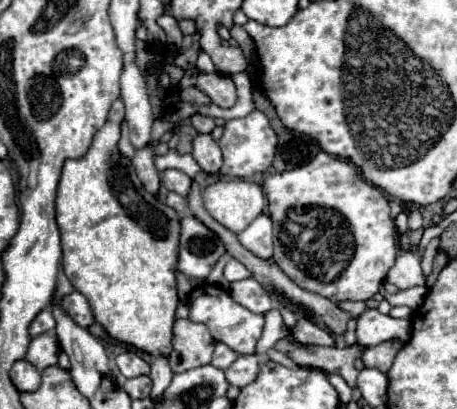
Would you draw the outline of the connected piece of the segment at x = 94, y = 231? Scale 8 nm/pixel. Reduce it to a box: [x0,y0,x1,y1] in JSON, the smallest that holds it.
[57,98,179,356]

